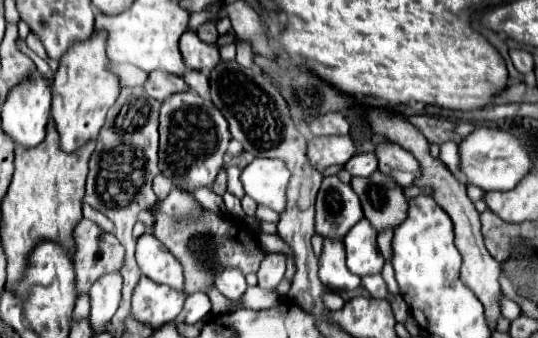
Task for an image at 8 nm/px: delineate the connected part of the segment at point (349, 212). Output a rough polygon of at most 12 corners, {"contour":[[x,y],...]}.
{"contour":[[323,178],[315,232],[341,240],[363,218],[357,194]]}

